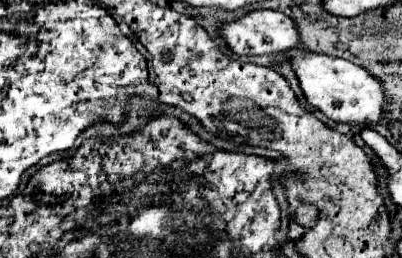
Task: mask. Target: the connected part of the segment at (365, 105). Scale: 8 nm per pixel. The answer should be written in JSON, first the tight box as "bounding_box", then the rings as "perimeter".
{"bounding_box":[284,48,386,124],"perimeter":[[[290,48],[284,54],[298,76],[306,100],[314,108],[324,112],[328,118],[336,122],[364,124],[364,122],[376,122],[382,116],[382,106],[386,104],[382,84],[376,78],[372,78],[364,68],[342,58],[310,52],[306,48]]]}

